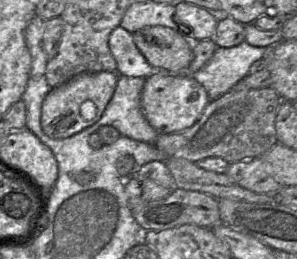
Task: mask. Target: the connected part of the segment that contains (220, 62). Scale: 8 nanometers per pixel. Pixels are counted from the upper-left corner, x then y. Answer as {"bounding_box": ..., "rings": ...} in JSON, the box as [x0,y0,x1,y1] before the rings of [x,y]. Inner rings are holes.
{"bounding_box":[191,41,269,101],"rings":[[[243,41],[235,47],[218,47],[209,62],[191,76],[206,90],[210,101],[236,87],[263,60],[269,48],[255,47]]]}

